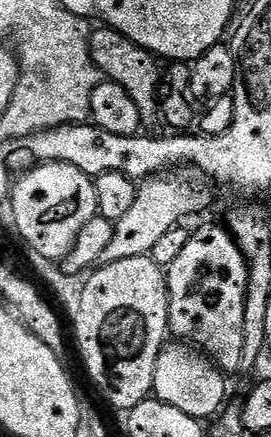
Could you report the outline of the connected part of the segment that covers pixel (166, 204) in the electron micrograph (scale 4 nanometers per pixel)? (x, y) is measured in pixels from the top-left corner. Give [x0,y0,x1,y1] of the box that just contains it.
[100,166,214,263]

